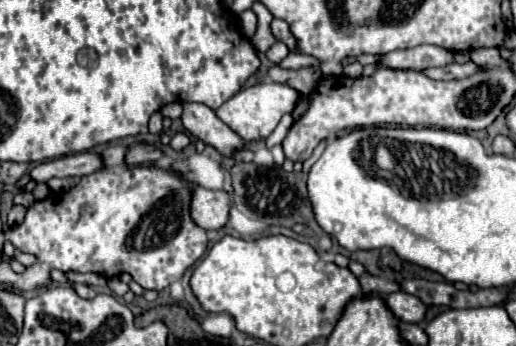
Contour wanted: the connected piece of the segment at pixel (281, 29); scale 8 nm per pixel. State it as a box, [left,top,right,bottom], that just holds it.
[270,18,290,42]

